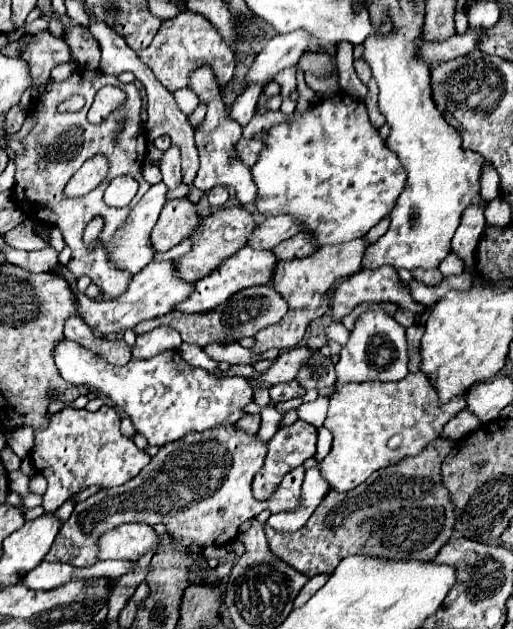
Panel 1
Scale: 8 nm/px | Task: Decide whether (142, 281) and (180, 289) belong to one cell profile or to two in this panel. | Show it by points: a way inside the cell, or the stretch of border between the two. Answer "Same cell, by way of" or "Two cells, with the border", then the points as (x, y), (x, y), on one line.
Same cell, by way of (143, 279)

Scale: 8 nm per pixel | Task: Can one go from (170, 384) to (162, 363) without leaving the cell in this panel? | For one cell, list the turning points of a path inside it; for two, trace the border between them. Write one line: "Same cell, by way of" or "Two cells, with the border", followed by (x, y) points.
Same cell, by way of (163, 374)

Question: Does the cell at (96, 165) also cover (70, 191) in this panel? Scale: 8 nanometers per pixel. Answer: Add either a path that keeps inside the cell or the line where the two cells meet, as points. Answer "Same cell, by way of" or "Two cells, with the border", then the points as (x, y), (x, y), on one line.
Same cell, by way of (81, 176)

